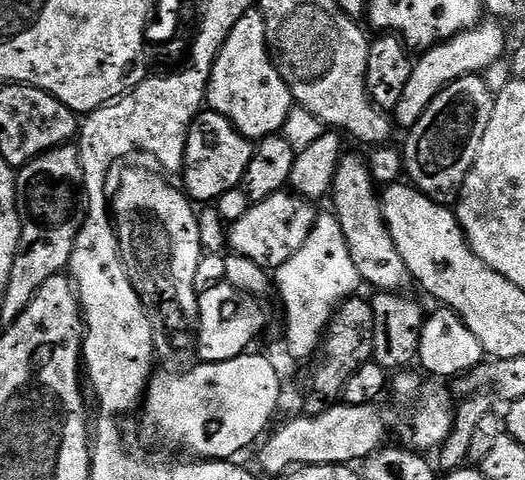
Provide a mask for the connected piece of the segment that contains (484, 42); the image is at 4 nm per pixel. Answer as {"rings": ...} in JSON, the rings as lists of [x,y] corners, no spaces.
{"rings":[[[486,18],[472,30],[461,32],[459,36],[443,40],[441,44],[425,49],[415,59],[412,78],[400,102],[392,110],[397,127],[403,130],[413,128],[414,123],[424,114],[424,110],[428,110],[436,94],[440,94],[449,84],[456,82],[462,76],[485,73],[486,68],[492,66],[492,62],[503,59],[507,55],[506,32],[501,27],[505,28],[497,19]]]}

